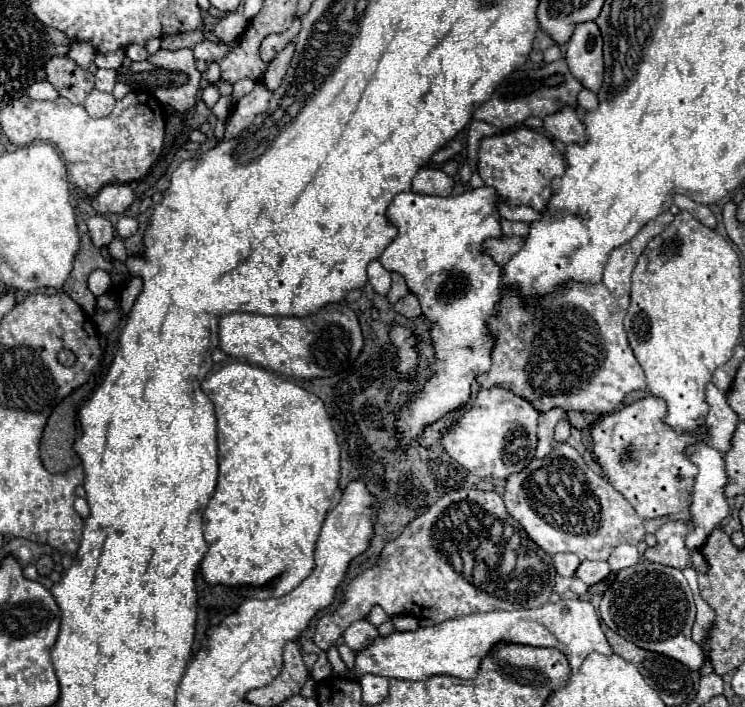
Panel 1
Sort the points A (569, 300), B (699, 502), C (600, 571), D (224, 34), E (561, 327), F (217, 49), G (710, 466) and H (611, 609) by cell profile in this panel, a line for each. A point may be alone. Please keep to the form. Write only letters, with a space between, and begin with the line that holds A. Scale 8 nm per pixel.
A E
B G
C
D
F
H

